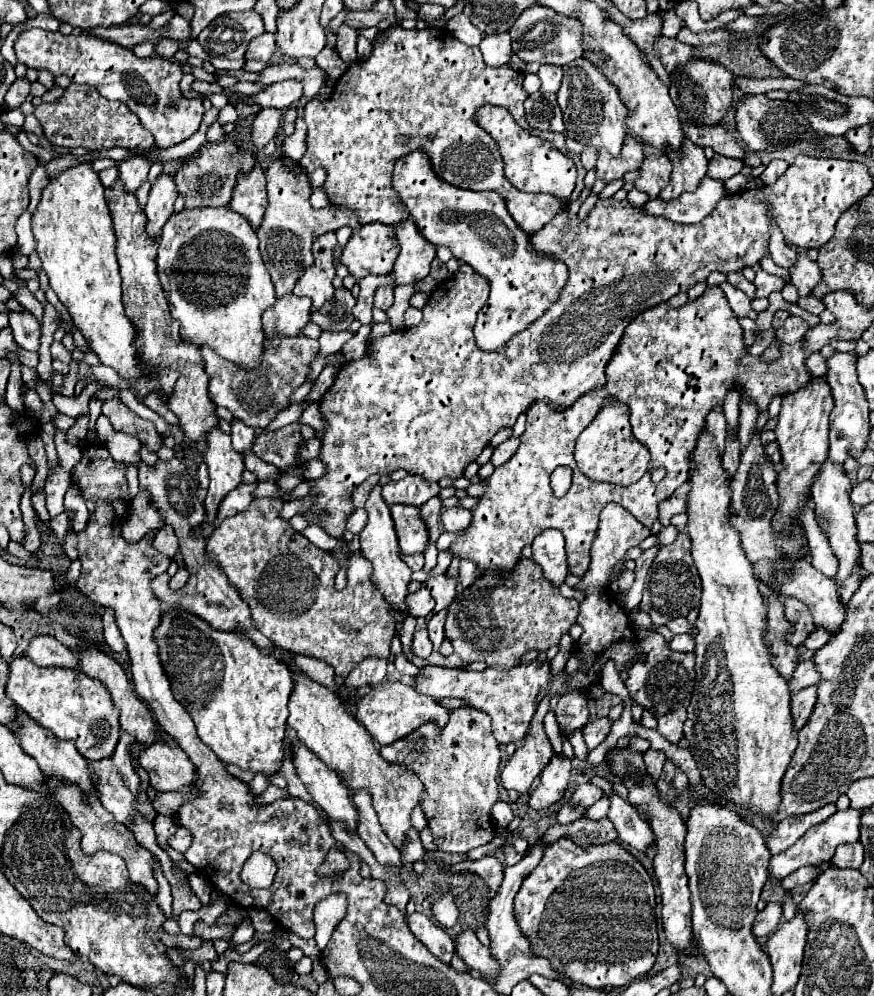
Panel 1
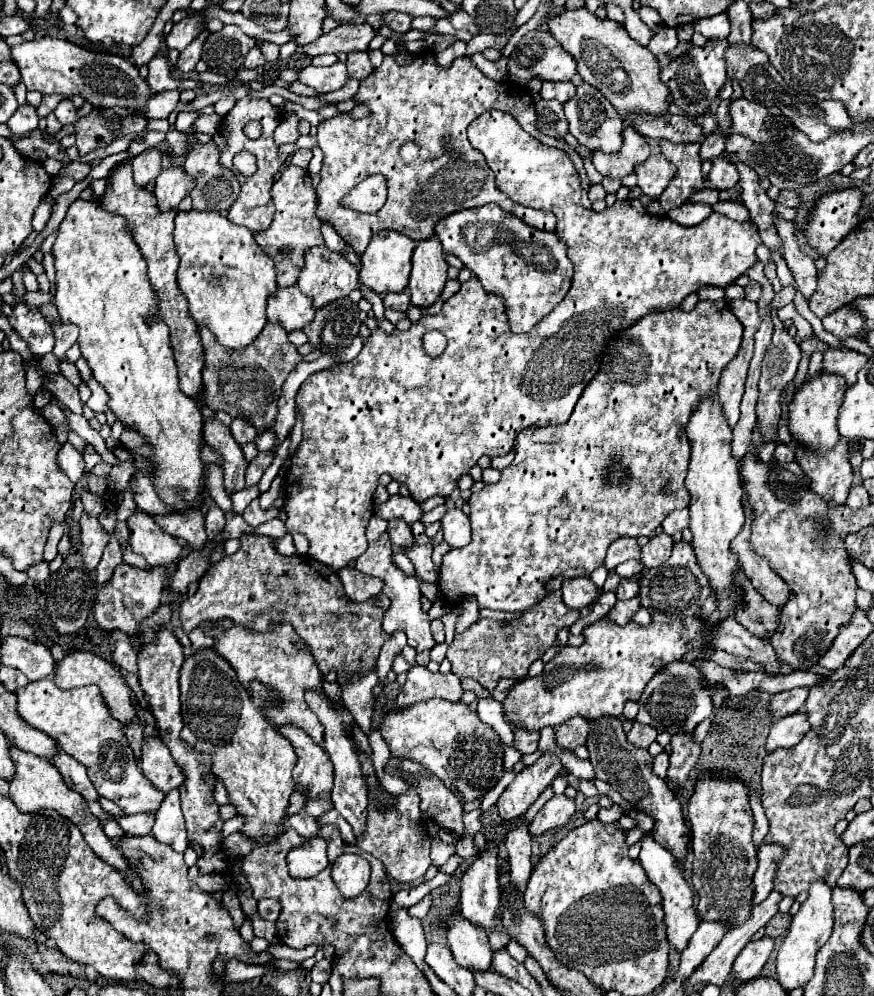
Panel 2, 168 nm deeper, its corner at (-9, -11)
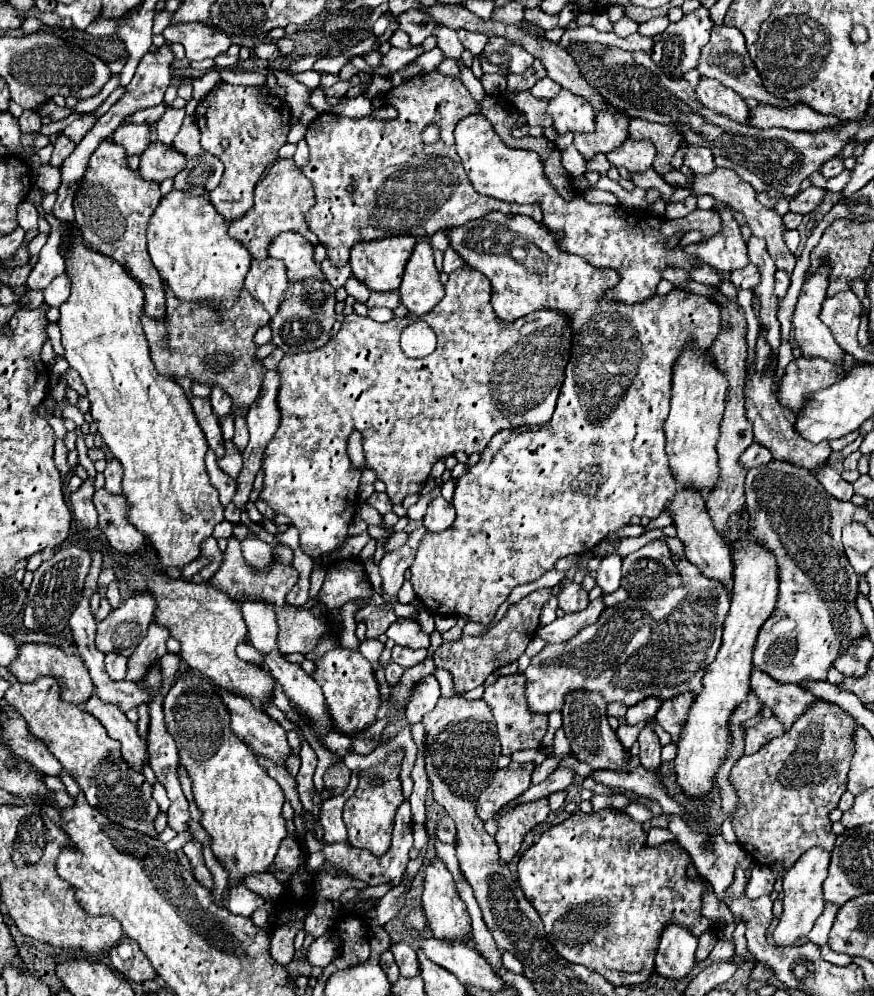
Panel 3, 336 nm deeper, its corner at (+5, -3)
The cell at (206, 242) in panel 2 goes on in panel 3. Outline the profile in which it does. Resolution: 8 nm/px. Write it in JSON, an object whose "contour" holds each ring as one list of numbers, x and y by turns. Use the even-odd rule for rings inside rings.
{"contour":[[172,189,168,195,162,197,158,209,150,219,148,253,160,277,174,291,178,299,190,303,210,303,218,313,226,313,222,309,230,309,230,305,238,303,240,291,244,287,244,277,252,263,252,255,246,251,246,247,242,247,242,243,238,243,228,235,228,221,222,219,222,215,218,215,208,195,194,197,176,189]]}

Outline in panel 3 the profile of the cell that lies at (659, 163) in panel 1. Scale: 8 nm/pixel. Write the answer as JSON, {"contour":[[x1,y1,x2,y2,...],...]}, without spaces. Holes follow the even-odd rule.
{"contour":[[626,139,626,143,606,155,608,161,616,167,626,167,630,173,644,173,652,167,656,159,654,145,650,141]]}

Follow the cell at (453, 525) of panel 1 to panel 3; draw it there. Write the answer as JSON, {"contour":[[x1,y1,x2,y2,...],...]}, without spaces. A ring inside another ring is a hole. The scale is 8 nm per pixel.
{"contour":[[436,497,428,503,428,511,424,515,424,527,432,533,442,533,454,523,454,507,444,501,444,497]]}

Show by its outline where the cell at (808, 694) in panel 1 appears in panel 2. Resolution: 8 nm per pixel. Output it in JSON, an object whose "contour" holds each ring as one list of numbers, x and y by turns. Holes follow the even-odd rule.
{"contour":[[796,713,788,715,784,719,778,719,772,723,768,741,766,741,766,751,772,753,780,747,794,747,796,743,802,741,802,737,808,731,808,715,806,713]]}

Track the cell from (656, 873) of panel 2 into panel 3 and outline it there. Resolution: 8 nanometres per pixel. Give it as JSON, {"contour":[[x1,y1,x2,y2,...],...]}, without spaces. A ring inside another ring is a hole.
{"contour":[[668,923,660,935,660,949,656,955,656,971,668,979,682,979,690,975,696,963,698,939,678,923]]}

